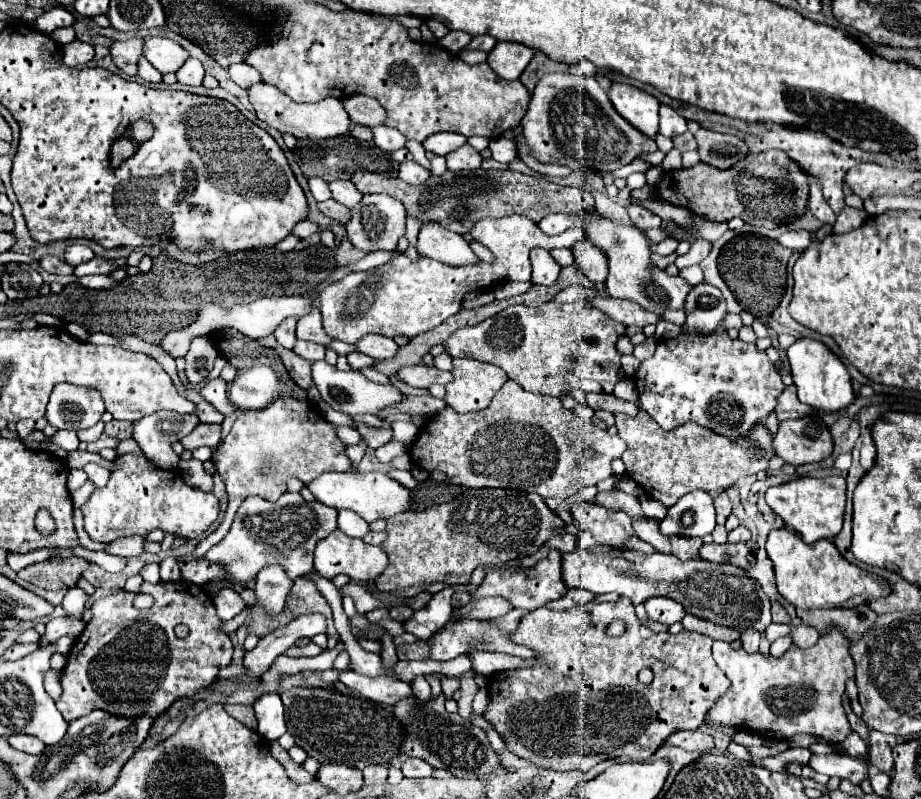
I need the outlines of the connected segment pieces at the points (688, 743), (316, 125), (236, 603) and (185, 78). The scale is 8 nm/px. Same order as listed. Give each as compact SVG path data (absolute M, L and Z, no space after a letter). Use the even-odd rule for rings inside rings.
M698 729L698 731L678 731L674 735L670 735L670 745L682 747L686 751L706 751L714 747L714 739L710 733Z
M256 83L248 89L250 95L250 103L256 111L256 117L264 123L268 123L270 127L278 129L280 133L290 133L294 137L300 139L326 139L326 137L338 137L338 135L346 135L350 129L350 119L348 113L342 107L340 99L328 97L322 99L318 103L294 103L286 93L278 91L272 85L266 83Z
M222 589L214 597L214 607L216 607L216 615L222 621L228 621L234 619L238 613L242 613L246 609L246 603L240 597L240 593L236 593L234 589Z
M188 59L180 69L178 69L178 81L184 85L202 85L204 77L204 67L198 59Z

